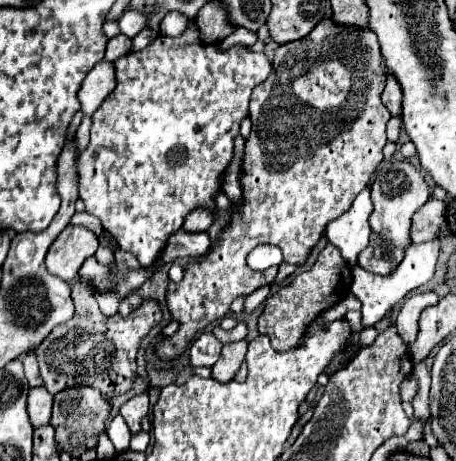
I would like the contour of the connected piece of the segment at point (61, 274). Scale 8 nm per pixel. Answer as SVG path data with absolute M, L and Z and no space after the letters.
M68 225L54 245L50 245L50 251L46 255L46 269L50 275L64 279L64 281L74 281L78 277L78 271L82 263L94 255L98 249L98 239L92 231L86 227L76 227Z

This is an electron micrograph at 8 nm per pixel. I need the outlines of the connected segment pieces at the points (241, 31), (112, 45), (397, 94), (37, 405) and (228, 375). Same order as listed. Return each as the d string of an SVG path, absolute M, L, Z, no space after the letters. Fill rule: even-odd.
M238 27L228 39L224 39L222 43L220 43L220 47L222 49L228 49L228 47L232 47L232 45L236 45L236 43L242 43L242 45L254 45L258 41L258 35L254 33L254 31L248 31L248 29L244 29L244 27Z
M116 35L114 39L108 41L106 45L106 53L104 53L104 61L114 63L118 57L126 55L132 49L132 41L126 35Z
M392 73L388 75L388 81L386 81L386 87L382 93L382 101L392 115L400 115L400 111L402 111L400 109L402 107L402 87Z
M34 387L28 393L28 417L34 429L50 423L52 413L52 395L44 387Z
M246 339L224 345L220 359L218 359L216 365L212 367L212 377L214 377L216 381L222 381L222 383L232 381L234 375L238 373L240 365L242 365L244 359L246 359L246 351L248 351L248 341L246 341Z

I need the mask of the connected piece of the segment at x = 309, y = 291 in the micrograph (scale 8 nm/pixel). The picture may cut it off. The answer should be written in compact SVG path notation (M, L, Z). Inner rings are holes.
M326 243L326 247L320 251L316 263L310 269L296 273L286 287L268 297L264 311L258 319L258 331L270 337L270 343L276 351L294 349L298 345L298 339L304 335L304 329L310 325L310 321L328 307L332 307L334 303L338 303L340 299L344 299L344 295L350 291L350 285L352 285L350 267L346 267L344 259L340 259L338 247Z

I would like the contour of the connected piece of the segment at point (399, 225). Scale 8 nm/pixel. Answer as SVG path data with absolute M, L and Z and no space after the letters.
M406 159L402 161L382 161L378 171L374 173L372 181L372 213L370 213L370 227L382 241L390 243L392 247L408 249L412 245L412 217L414 213L428 201L430 189L420 175L418 169Z

